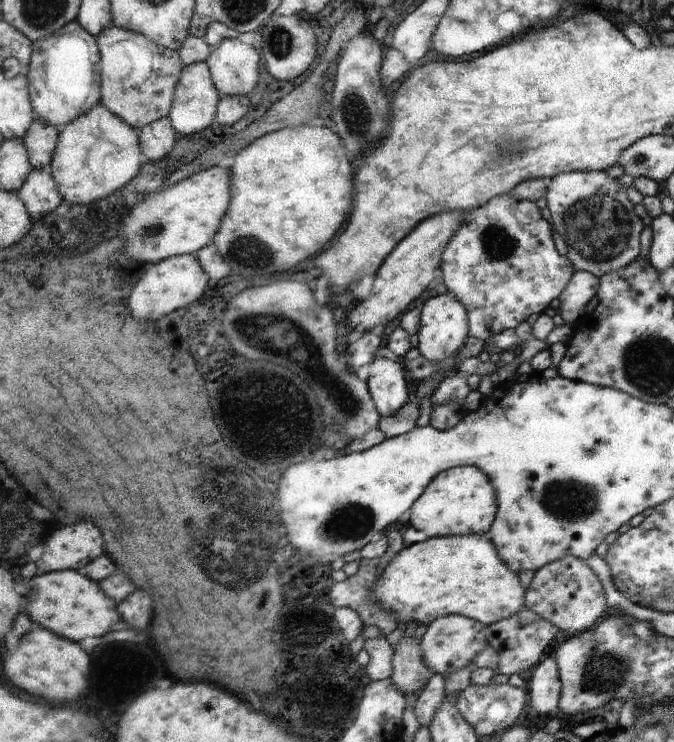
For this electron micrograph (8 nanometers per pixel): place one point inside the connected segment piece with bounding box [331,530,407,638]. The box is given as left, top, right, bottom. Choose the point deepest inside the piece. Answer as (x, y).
(358, 592)

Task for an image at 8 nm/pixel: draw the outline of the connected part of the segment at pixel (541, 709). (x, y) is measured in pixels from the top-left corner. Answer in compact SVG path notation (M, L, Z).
M547 652L541 662L527 674L527 692L529 702L535 712L541 716L557 714L559 716L559 694L561 694L561 678L559 668L551 652Z

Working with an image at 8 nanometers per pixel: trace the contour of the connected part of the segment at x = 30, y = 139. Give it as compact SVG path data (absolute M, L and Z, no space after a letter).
M35 118L35 124L23 138L27 144L27 150L31 154L31 164L35 166L35 170L43 170L53 164L55 150L59 148L59 136L61 136L61 132L57 126Z

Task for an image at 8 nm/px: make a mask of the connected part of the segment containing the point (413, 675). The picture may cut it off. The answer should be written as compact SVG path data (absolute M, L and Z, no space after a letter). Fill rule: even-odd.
M401 636L399 644L397 644L397 652L393 658L395 664L395 674L393 674L393 682L395 686L407 694L407 692L417 692L425 680L429 678L429 672L425 668L425 660L423 660L423 640L415 638L415 636Z

